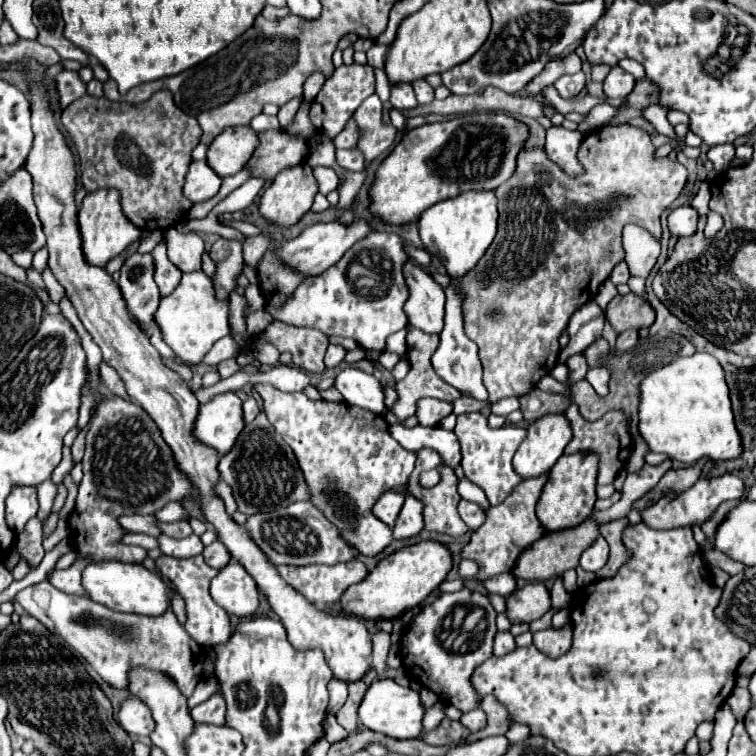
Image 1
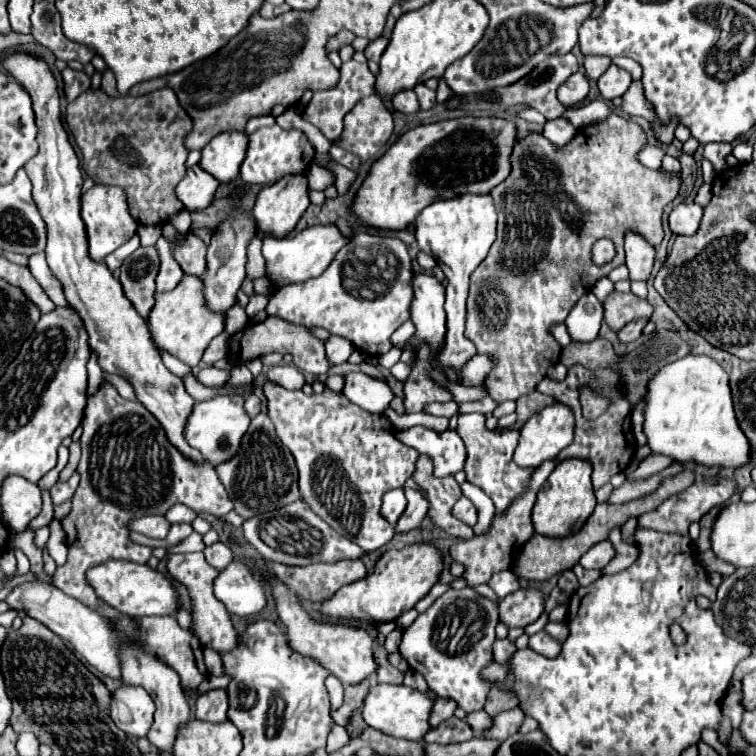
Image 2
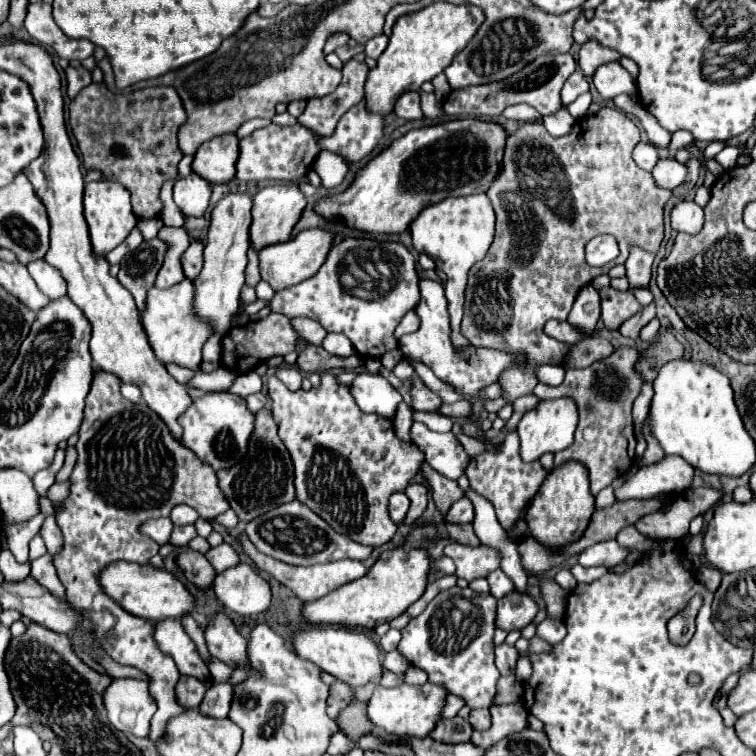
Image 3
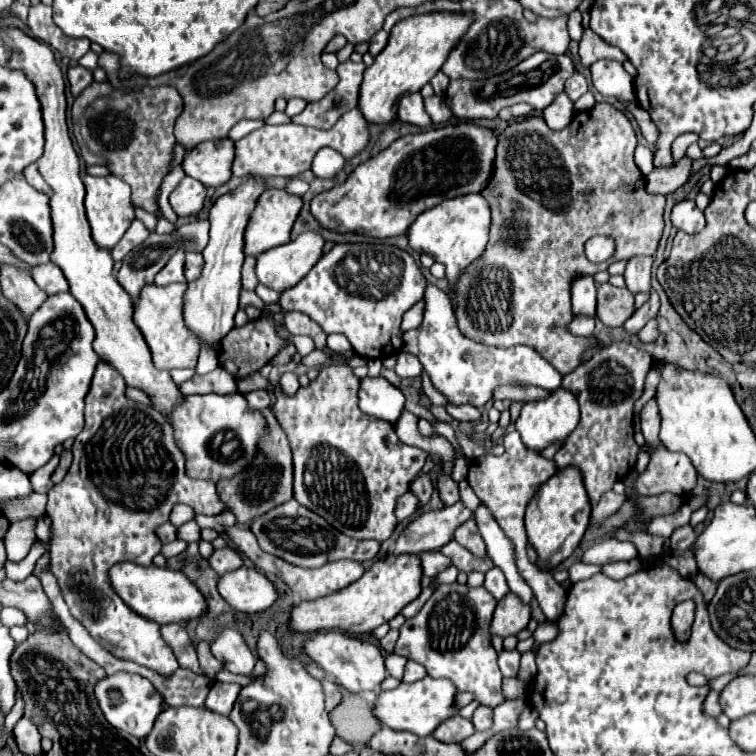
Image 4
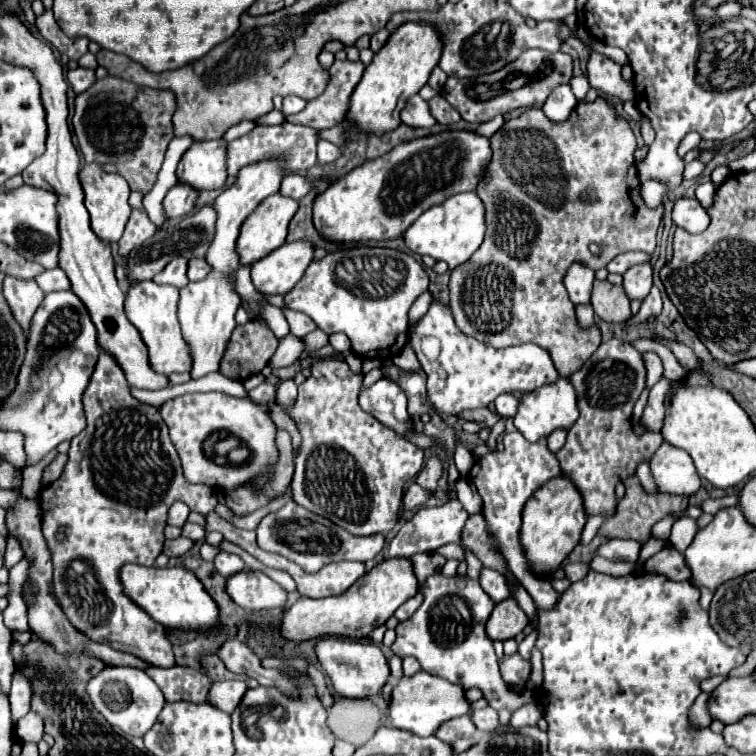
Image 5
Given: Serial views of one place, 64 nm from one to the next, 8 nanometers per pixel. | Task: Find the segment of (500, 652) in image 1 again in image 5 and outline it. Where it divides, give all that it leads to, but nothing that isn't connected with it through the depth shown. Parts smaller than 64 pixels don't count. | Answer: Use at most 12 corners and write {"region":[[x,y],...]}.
{"region":[[516,652],[502,658],[500,672],[508,686],[524,686],[530,662]]}

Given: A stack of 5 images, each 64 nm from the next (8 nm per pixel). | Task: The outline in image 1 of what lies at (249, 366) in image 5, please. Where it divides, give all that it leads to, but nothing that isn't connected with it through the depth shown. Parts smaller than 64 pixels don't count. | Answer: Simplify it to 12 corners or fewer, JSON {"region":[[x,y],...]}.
{"region":[[272,320],[260,336],[294,364],[326,370],[320,330]]}

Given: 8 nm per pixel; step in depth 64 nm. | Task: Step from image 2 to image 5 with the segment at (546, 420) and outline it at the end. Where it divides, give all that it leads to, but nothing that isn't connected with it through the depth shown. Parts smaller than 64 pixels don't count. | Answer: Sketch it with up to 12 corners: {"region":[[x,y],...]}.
{"region":[[570,378],[528,392],[514,426],[536,442],[578,418]]}

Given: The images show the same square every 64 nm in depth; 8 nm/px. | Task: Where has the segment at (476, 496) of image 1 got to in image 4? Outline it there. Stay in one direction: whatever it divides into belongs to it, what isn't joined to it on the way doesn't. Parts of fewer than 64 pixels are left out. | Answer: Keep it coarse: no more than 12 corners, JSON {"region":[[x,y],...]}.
{"region":[[484,504],[474,512],[494,566],[504,572],[522,604],[532,604],[532,590],[520,580],[512,560],[512,542]]}

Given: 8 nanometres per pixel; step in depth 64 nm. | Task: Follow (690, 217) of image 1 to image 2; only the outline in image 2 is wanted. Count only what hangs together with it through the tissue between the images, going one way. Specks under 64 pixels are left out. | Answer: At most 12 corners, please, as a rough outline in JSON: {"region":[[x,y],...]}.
{"region":[[682,202],[670,212],[674,234],[700,228],[702,206]]}

